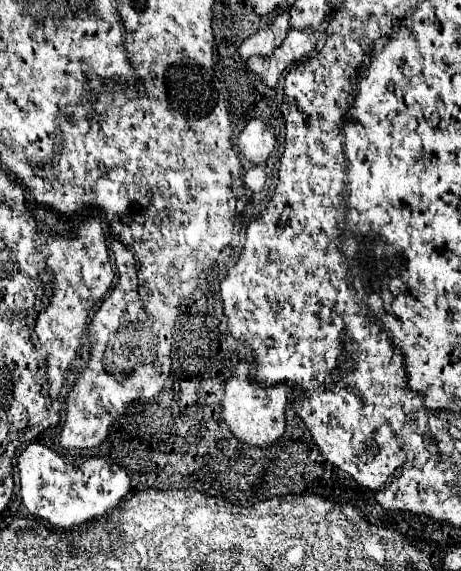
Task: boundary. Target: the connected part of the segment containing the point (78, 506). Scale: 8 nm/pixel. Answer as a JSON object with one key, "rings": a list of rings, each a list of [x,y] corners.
{"rings":[[[30,444],[18,458],[20,494],[26,510],[56,528],[88,522],[116,508],[130,492],[128,474],[114,462],[102,458],[60,456],[42,444]]]}

